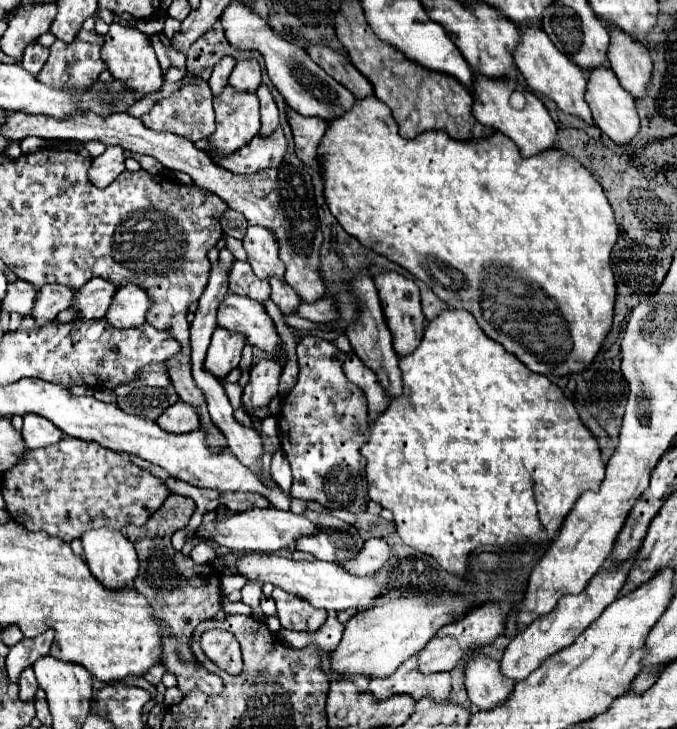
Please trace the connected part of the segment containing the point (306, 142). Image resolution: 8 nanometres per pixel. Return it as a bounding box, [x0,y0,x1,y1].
[287,105,327,167]

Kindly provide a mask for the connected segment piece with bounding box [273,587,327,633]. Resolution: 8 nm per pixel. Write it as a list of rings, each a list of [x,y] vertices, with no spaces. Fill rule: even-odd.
[[[279,587],[273,589],[273,599],[277,603],[277,617],[279,617],[281,625],[287,629],[315,633],[323,627],[323,623],[327,619],[325,609],[317,609],[317,607],[309,605],[307,601],[285,593]]]

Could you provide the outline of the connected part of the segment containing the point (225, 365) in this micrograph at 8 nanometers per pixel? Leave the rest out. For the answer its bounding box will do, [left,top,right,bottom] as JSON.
[205,327,247,381]

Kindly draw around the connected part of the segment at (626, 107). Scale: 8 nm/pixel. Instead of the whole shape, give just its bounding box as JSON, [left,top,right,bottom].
[585,69,639,145]

